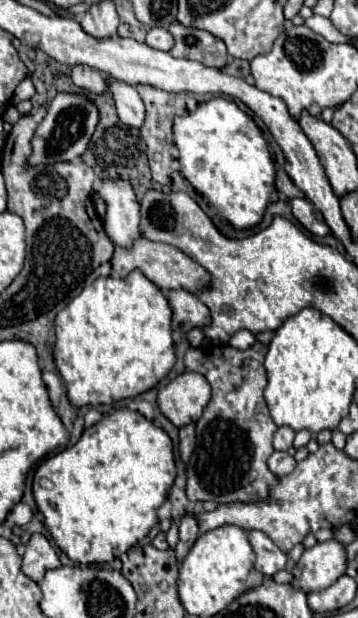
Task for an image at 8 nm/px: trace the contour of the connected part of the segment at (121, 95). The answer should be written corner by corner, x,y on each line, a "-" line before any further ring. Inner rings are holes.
108,81
108,87
116,99
116,109
118,117
122,123
140,129
144,125
144,103
132,85
126,85
122,81

